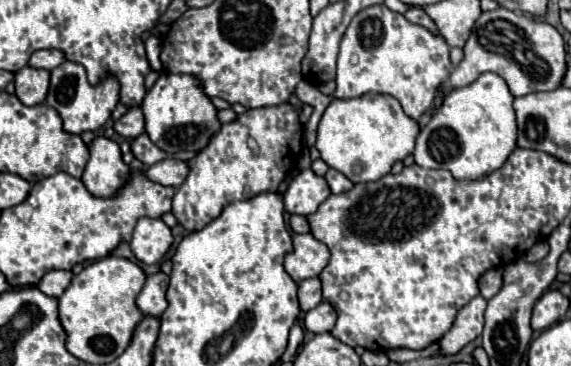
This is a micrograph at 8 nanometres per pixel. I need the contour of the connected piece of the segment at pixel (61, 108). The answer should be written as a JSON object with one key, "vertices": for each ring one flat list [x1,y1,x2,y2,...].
{"vertices":[[62,62,58,68,50,72,50,90,46,96,46,104,52,106,64,120,64,130,72,134,80,134,86,130,98,130,110,118,112,110,118,104,120,82,116,78,104,78,100,86,92,86,84,74,84,66,78,62]]}

